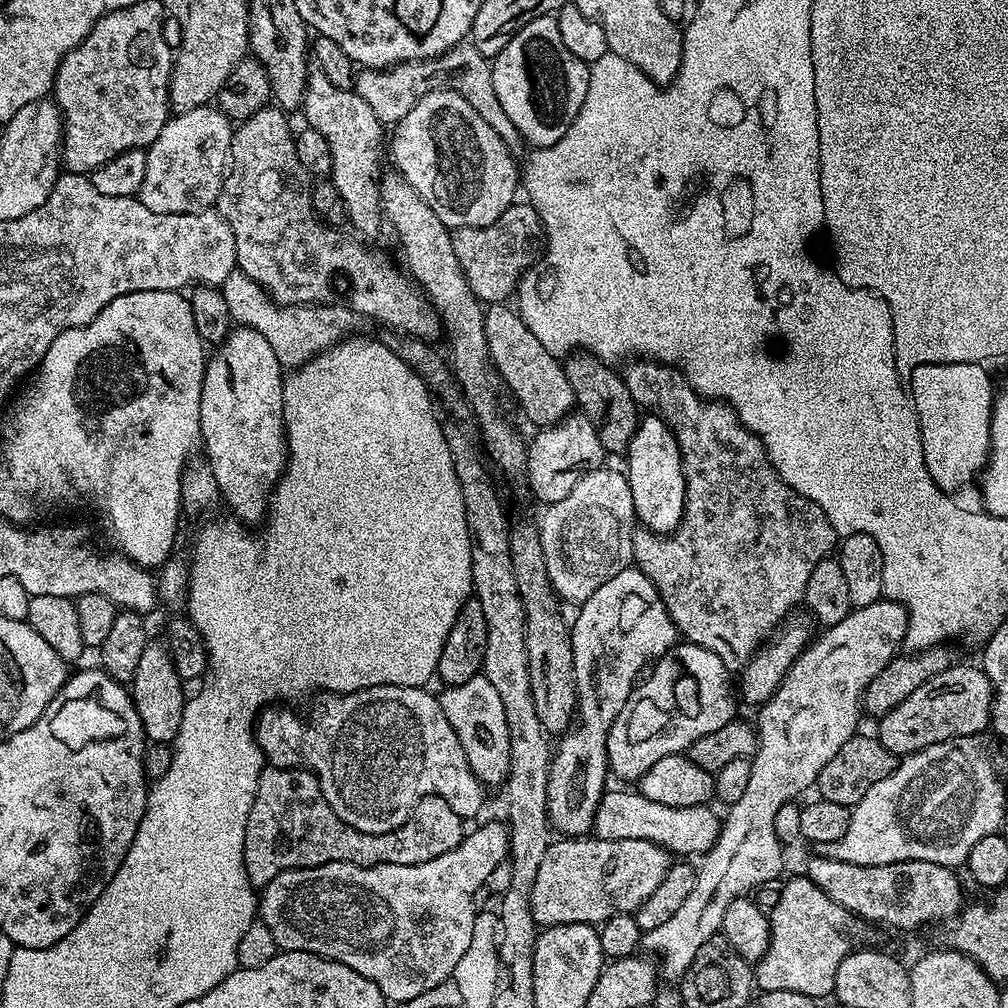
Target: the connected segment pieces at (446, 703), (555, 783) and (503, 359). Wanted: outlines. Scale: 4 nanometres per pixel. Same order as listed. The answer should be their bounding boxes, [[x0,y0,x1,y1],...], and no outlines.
[[438,674,512,786],[546,566,678,838],[484,303,577,429]]

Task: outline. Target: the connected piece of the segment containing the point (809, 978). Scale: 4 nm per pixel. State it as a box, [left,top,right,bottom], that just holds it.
[754,875,862,997]

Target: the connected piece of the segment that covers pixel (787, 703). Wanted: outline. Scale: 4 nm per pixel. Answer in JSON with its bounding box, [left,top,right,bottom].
[642,598,908,982]

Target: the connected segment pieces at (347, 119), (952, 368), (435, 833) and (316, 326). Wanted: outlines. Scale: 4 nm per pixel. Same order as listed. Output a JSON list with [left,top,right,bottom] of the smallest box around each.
[[303,70,386,237],[908,363,994,493],[244,767,466,886],[220,269,360,368]]

